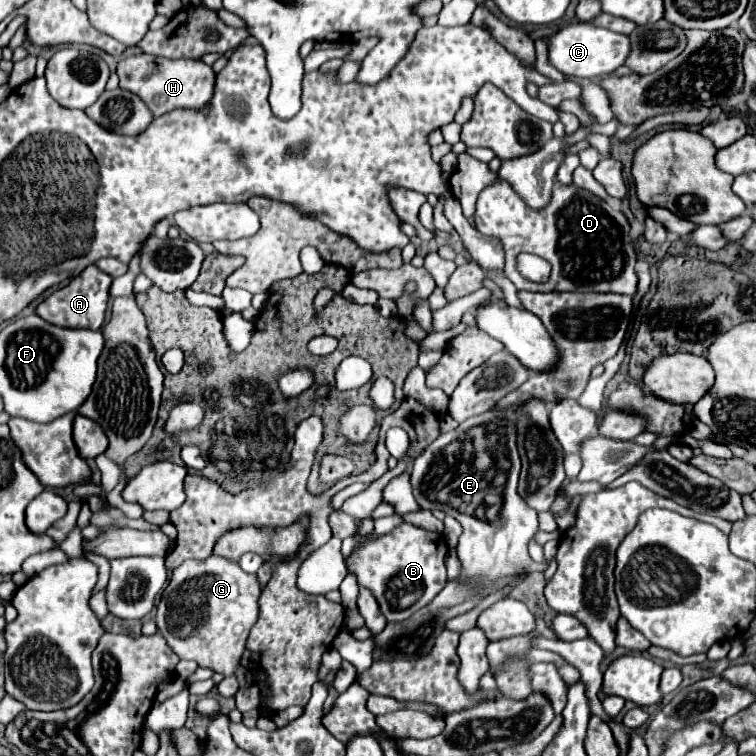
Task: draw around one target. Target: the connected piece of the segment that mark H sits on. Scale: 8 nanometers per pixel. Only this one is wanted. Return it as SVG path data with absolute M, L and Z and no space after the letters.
M134 55L118 63L120 89L136 93L142 101L146 101L148 109L154 117L170 113L174 109L204 109L212 101L216 73L202 61L190 59L164 59L154 55Z

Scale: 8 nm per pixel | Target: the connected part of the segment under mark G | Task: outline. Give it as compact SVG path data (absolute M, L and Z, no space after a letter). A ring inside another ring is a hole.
M216 555L204 561L184 561L174 569L162 593L156 607L156 625L180 659L192 659L200 667L232 675L246 649L248 631L258 617L258 595L258 577L242 571L236 561Z

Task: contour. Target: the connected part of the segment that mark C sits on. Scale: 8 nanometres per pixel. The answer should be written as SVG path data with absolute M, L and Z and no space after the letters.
M588 23L568 25L560 29L556 35L552 35L548 41L550 65L562 71L564 75L572 75L580 79L594 79L594 77L614 73L624 63L628 51L630 51L630 41L626 35L602 29L602 27L594 27Z

